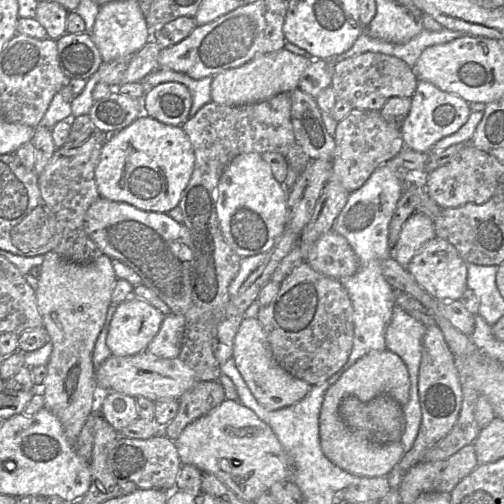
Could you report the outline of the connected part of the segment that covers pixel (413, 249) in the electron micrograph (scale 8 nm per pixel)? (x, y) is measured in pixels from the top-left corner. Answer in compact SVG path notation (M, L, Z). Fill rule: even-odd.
M414 212L402 226L392 258L406 268L423 245L435 236L434 220L421 212Z

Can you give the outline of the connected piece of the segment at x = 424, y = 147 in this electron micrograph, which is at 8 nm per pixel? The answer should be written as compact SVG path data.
M418 80L409 113L400 129L405 147L416 152L429 152L438 141L459 130L470 113L469 103L461 97L442 91L428 81Z

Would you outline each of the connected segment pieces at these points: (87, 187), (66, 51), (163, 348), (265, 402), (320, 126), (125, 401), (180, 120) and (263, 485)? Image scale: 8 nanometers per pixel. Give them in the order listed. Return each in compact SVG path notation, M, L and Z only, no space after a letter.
M95 131L78 147L57 148L43 171L38 174L41 198L56 220L58 243L53 251L76 263L89 263L102 255L101 250L86 233L84 222L90 205L101 197L95 180L95 168L103 144L109 136L110 134Z
M65 33L56 43L59 65L67 79L87 80L103 63L90 33Z
M171 312L164 315L160 329L145 351L161 358L179 356L183 332L187 325L186 317Z
M257 317L243 318L234 338L232 357L253 396L268 410L277 410L299 402L312 387L306 381L291 375L277 363Z
M299 88L290 92L290 99L295 143L301 146L311 160L332 159L335 140L325 128L316 100Z
M119 392L102 394L99 413L117 432L139 418L136 398Z
M178 82L160 83L146 91L143 113L159 122L182 126L189 118L192 97L189 89Z
M225 399L218 407L188 424L174 441L182 465L193 465L202 473L218 477L240 499L253 503L278 481L292 480L293 463L269 425L239 401Z

